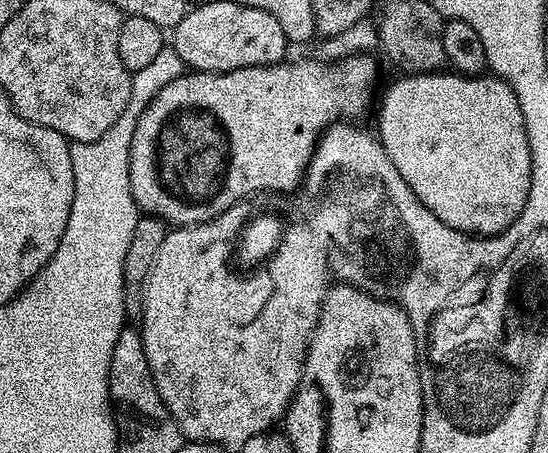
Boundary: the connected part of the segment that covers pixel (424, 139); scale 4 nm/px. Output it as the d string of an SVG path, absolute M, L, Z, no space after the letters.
M441 70L439 72L417 72L415 74L404 74L399 77L384 92L380 100L380 132L378 139L383 146L384 152L394 162L394 170L406 178L406 186L430 210L440 219L443 224L450 226L459 232L467 232L473 236L487 238L498 236L513 224L522 214L526 206L526 198L530 194L530 178L532 177L532 152L528 149L528 135L524 129L522 110L518 106L518 98L512 95L512 88L505 84L497 76L481 74L476 76L459 75L452 70Z

